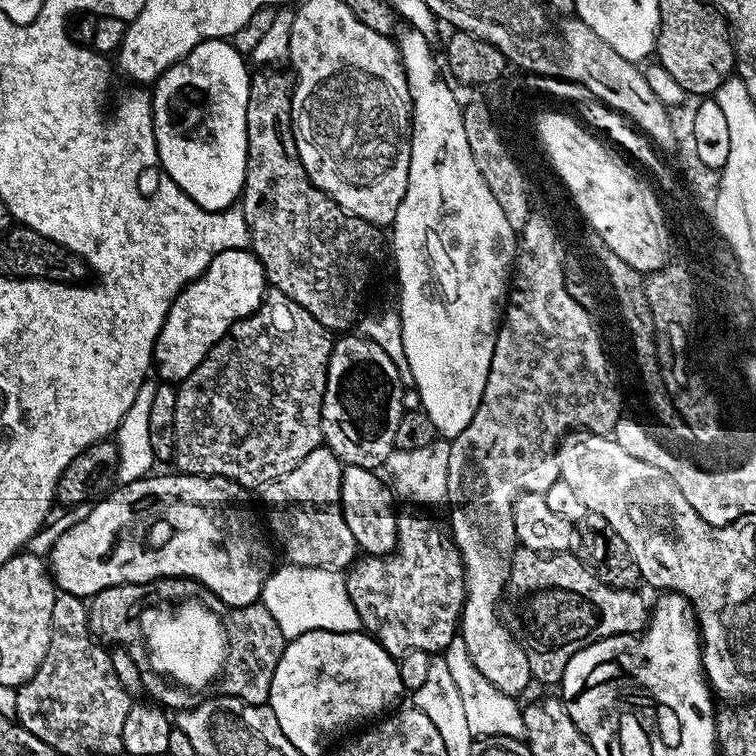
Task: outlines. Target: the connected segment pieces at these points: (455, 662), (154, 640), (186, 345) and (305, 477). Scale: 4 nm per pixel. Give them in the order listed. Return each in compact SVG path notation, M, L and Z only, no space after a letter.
M459 634L454 636L449 646L442 652L442 659L449 667L449 673L458 687L458 694L461 695L462 706L465 709L466 726L474 738L504 736L524 739L525 718L519 701L515 697L505 695L483 677L482 672L470 658L465 640Z
M188 600L177 608L156 608L149 606L140 613L140 629L144 631L144 648L146 660L160 676L169 676L173 685L189 690L204 688L215 681L224 671L224 660L228 657L228 633L223 619L219 620L204 604L195 604Z
M248 248L222 250L212 259L210 266L206 266L204 273L197 280L192 280L187 284L174 298L174 302L162 322L162 330L158 334L156 345L152 351L155 375L164 382L185 380L207 358L208 351L226 335L231 324L246 318L251 312L255 312L265 295L264 267L260 265L254 253Z
M321 446L306 454L290 474L259 489L258 495L264 503L264 516L267 531L273 541L280 540L280 548L284 551L284 560L296 564L299 568L331 568L344 570L357 559L358 549L354 542L354 534L350 534L350 526L346 526L346 518L340 505L340 473L342 465L334 453L326 446Z

